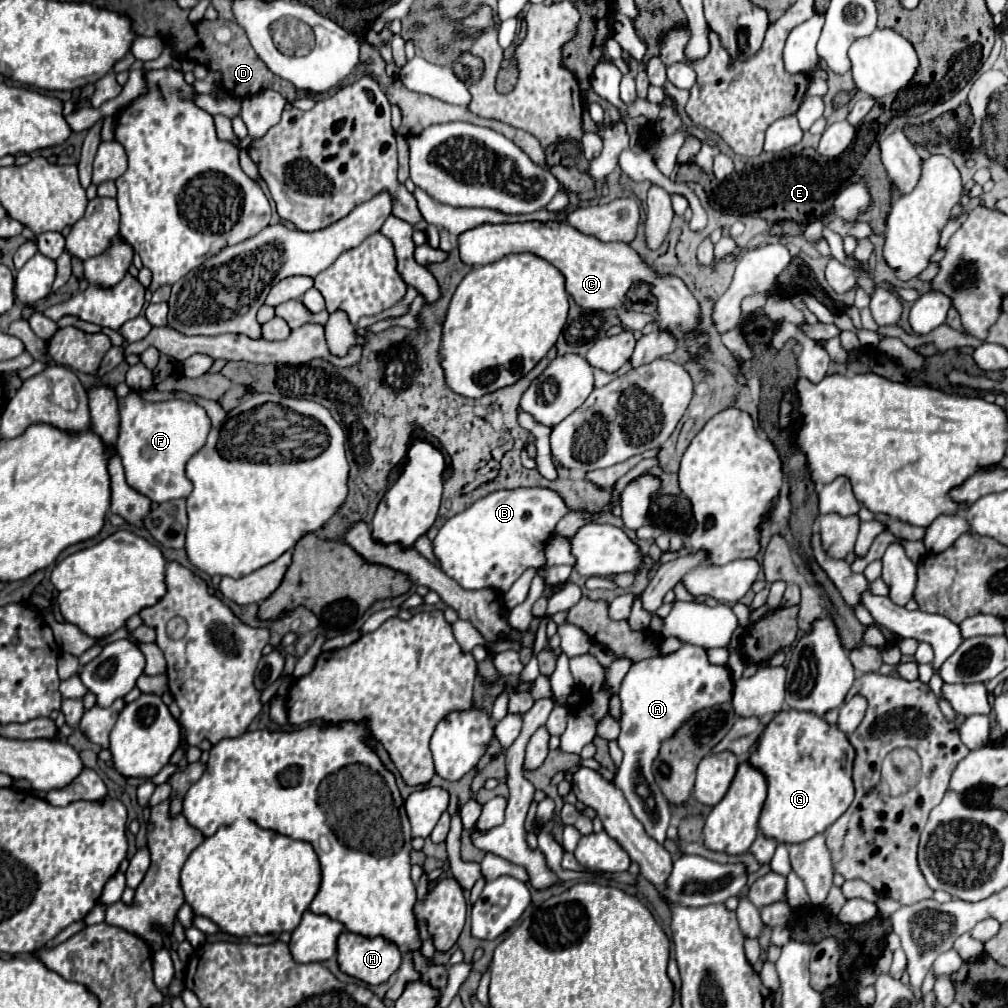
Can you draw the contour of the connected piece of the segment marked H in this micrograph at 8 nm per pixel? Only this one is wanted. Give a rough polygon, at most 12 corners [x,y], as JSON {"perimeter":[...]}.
{"perimeter":[[343,931],[339,969],[367,985],[401,967],[401,951],[385,937]]}

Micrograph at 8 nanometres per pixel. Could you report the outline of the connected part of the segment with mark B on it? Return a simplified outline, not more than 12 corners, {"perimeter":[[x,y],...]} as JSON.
{"perimeter":[[501,489],[433,549],[463,589],[505,595],[545,565],[569,513],[553,489]]}

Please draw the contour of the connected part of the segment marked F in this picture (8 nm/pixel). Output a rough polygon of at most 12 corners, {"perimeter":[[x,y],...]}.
{"perimeter":[[185,399],[119,407],[129,487],[189,497],[185,465],[211,431]]}

